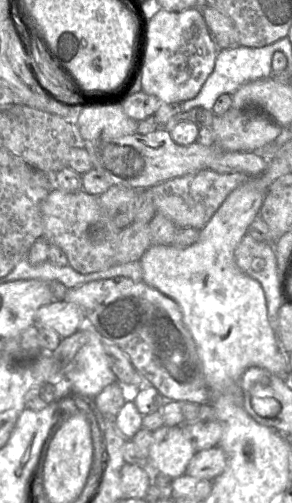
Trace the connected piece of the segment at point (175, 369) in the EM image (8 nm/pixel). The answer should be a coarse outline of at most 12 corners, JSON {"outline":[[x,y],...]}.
{"outline":[[142,280],[68,289],[166,400],[212,394],[177,302]]}

